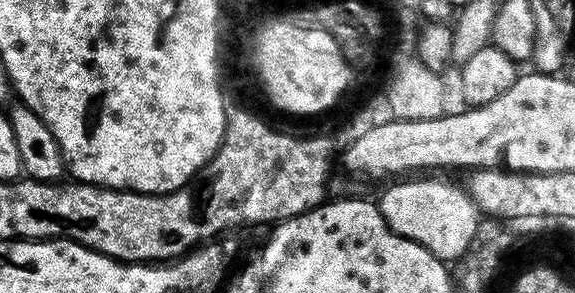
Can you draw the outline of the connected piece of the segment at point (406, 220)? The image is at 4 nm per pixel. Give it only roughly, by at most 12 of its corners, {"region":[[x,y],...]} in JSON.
{"region":[[395,181],[384,222],[444,261],[466,255],[481,212],[462,187]]}

